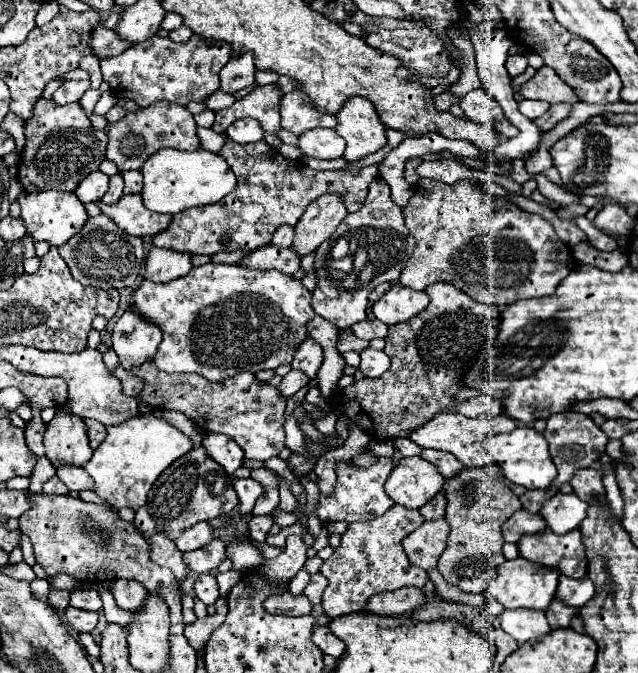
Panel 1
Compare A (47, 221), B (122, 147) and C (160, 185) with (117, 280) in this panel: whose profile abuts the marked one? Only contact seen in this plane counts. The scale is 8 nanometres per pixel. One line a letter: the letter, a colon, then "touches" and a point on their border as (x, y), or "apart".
A: touches (75, 233)
B: apart
C: apart

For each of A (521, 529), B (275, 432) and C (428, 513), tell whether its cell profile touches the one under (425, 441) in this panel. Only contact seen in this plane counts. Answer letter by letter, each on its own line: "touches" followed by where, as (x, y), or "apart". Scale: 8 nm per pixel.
A: apart
B: apart
C: apart

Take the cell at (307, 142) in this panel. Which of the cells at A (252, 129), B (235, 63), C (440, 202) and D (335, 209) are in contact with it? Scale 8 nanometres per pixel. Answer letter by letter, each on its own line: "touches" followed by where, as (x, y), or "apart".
A: apart
B: apart
C: apart
D: apart

